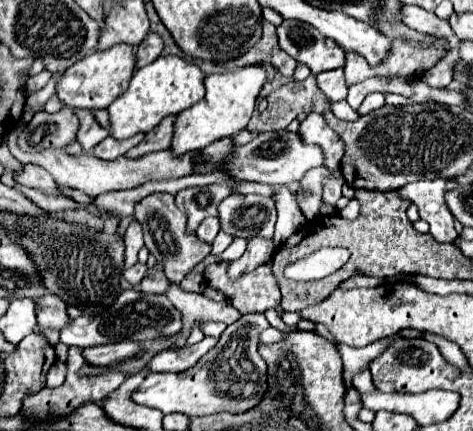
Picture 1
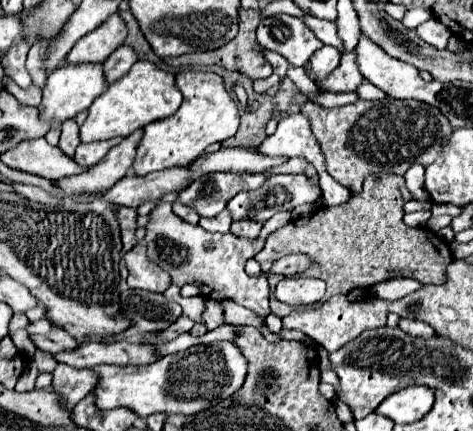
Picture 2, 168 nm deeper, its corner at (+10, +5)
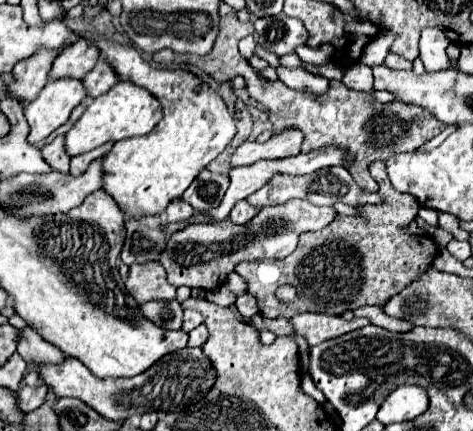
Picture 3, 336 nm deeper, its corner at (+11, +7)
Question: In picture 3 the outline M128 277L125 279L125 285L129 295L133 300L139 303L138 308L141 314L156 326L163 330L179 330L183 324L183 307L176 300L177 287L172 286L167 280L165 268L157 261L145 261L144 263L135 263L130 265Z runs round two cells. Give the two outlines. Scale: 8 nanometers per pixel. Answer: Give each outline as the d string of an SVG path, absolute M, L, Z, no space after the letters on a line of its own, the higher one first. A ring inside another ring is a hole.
M145 261L130 265L125 285L136 303L150 300L176 299L177 287L167 280L165 268L157 261Z
M150 300L139 303L141 314L163 330L179 330L183 324L183 307L178 300Z

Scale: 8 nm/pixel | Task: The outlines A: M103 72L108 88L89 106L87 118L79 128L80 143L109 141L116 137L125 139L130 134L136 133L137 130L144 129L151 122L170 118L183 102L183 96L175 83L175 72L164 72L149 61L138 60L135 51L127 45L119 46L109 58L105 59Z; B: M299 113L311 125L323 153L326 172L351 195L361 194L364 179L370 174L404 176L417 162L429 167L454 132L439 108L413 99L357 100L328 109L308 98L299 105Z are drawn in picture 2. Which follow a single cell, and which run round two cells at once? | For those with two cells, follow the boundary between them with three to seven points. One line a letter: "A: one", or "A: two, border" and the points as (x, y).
A: two, border (138, 60), (117, 81), (108, 85)
B: one

